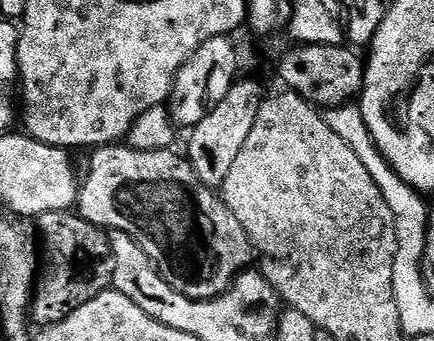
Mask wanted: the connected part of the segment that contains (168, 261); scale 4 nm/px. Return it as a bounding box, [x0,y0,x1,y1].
[79,145,251,299]

